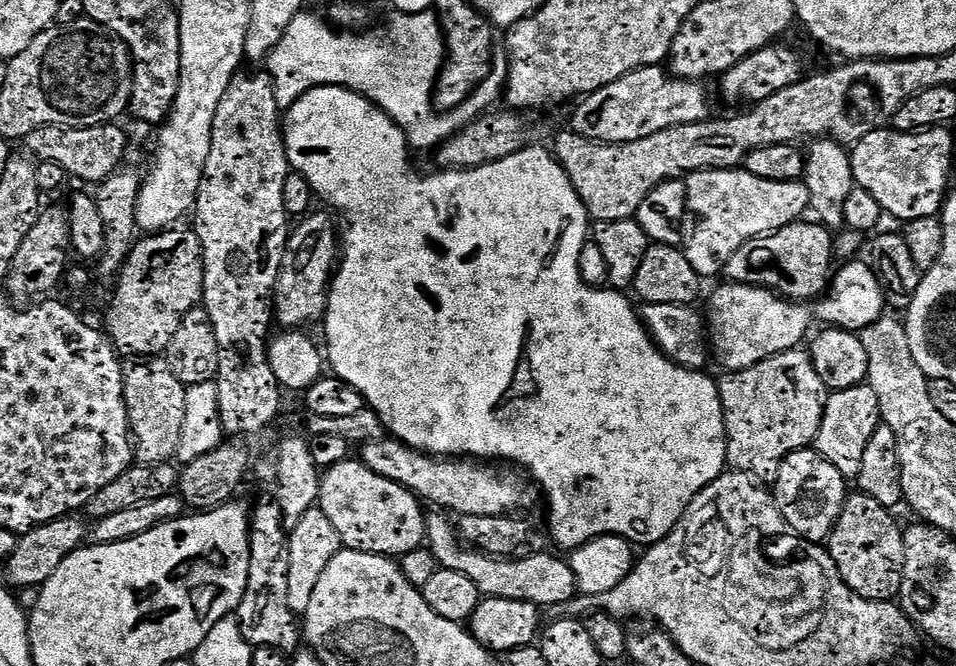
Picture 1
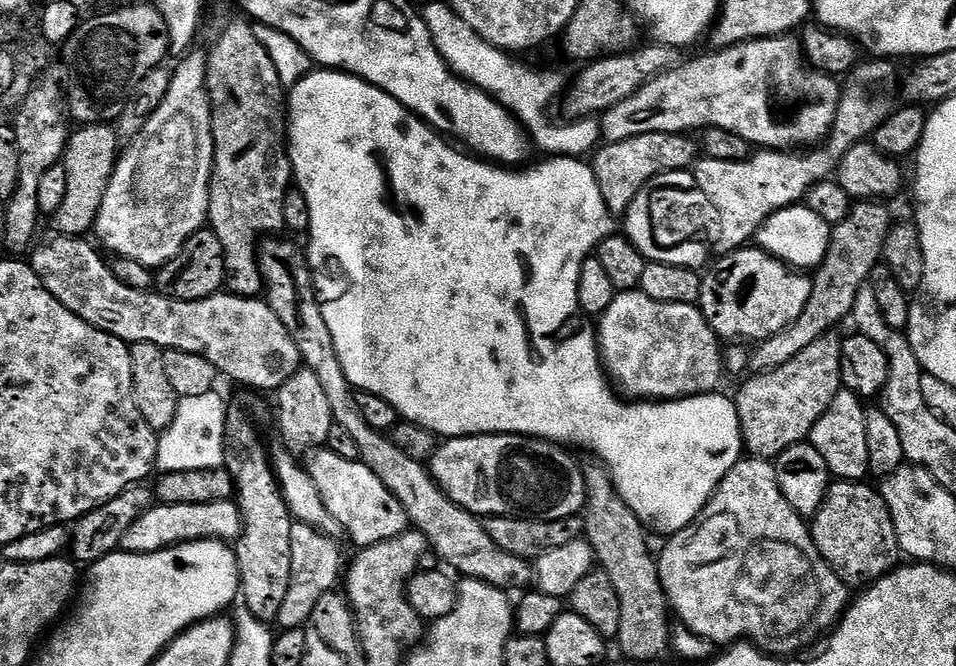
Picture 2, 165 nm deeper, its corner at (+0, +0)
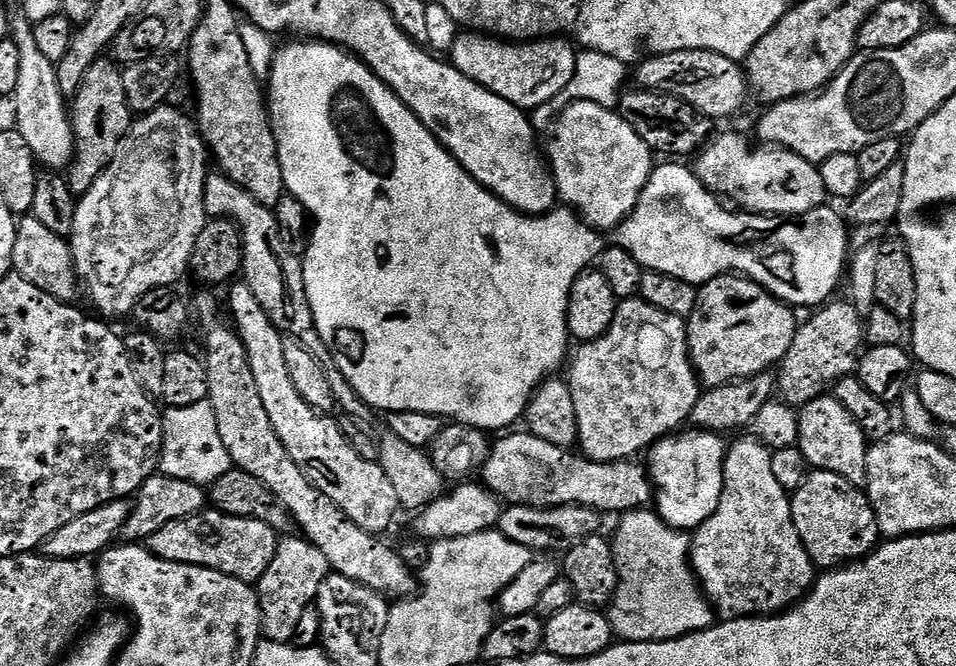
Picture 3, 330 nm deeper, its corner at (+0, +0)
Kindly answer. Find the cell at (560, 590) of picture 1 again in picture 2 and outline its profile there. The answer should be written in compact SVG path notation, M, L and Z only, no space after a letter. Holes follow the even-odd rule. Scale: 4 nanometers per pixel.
M280 238L265 239L258 248L260 275L264 277L267 302L278 318L282 318L282 326L286 326L290 338L294 338L294 346L298 346L303 367L312 370L318 376L318 382L322 382L322 390L326 390L326 398L330 398L333 421L342 426L350 438L354 438L354 446L358 446L362 463L378 477L386 490L390 490L390 494L394 494L394 498L398 498L398 502L402 502L409 525L424 535L429 549L433 553L436 551L449 564L447 567L453 573L461 572L461 577L481 580L495 588L527 589L534 580L533 565L494 546L494 538L486 534L481 517L470 514L454 503L436 485L431 471L421 461L406 458L406 454L402 454L402 450L398 450L385 433L377 432L357 411L354 389L338 362L330 330L326 330L326 322L320 313L321 303L314 287L313 273L301 249L299 252L294 245L276 239Z

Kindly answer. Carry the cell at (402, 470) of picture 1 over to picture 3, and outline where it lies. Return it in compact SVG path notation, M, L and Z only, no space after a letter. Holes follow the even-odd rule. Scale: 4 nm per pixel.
M512 430L507 433L505 440L495 441L492 444L492 452L488 455L488 461L482 469L482 483L485 488L501 501L513 504L529 504L531 508L560 508L577 504L583 508L594 508L601 514L616 512L623 514L633 510L644 510L653 503L654 483L649 469L640 464L635 464L635 459L615 460L613 464L599 464L589 460L583 454L575 454L571 451L554 446L542 438L538 438L533 432Z

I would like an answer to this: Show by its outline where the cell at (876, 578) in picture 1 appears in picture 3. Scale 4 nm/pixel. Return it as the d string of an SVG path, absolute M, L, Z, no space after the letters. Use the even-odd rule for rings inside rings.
M815 469L806 483L791 495L795 528L807 548L814 565L822 570L834 570L871 555L879 547L882 533L877 515L867 493L847 476L834 471Z

